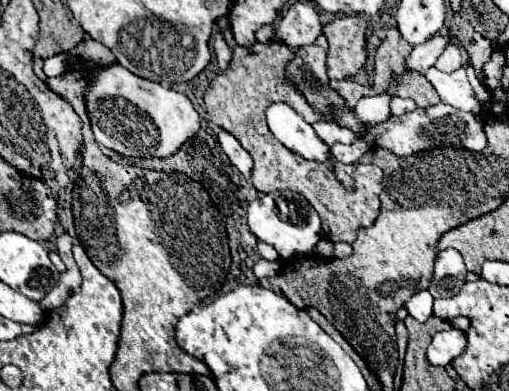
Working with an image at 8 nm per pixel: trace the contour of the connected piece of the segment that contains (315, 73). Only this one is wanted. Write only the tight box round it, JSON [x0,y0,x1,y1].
[289,34,361,134]

